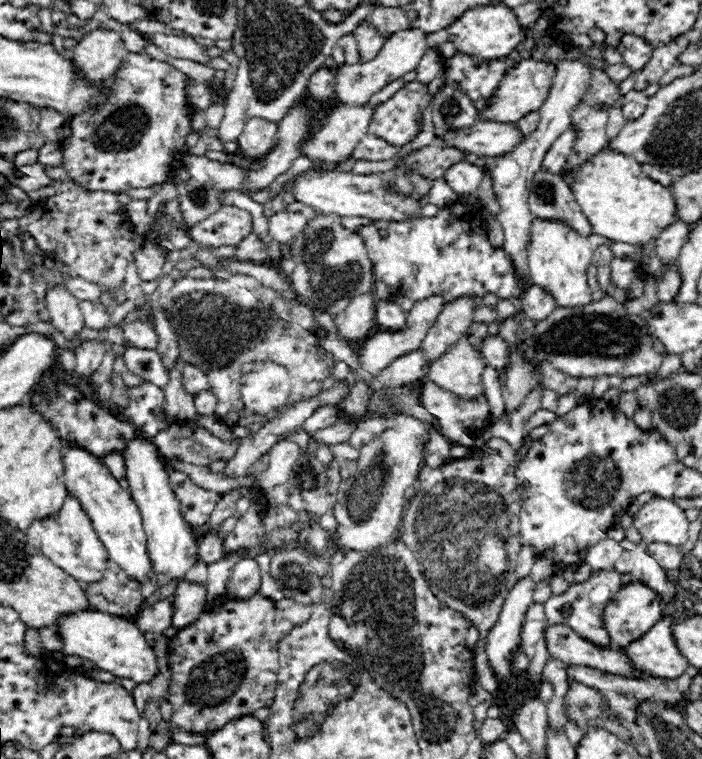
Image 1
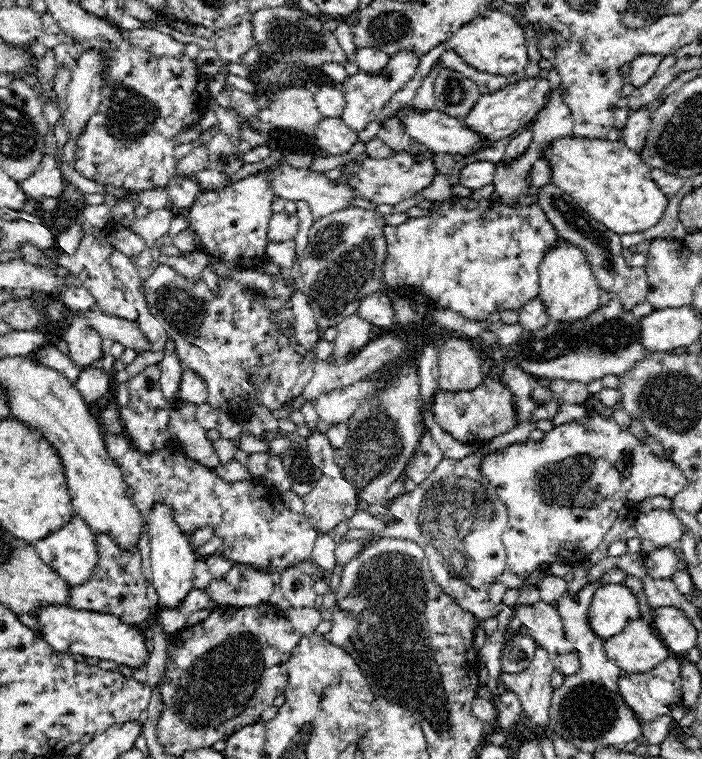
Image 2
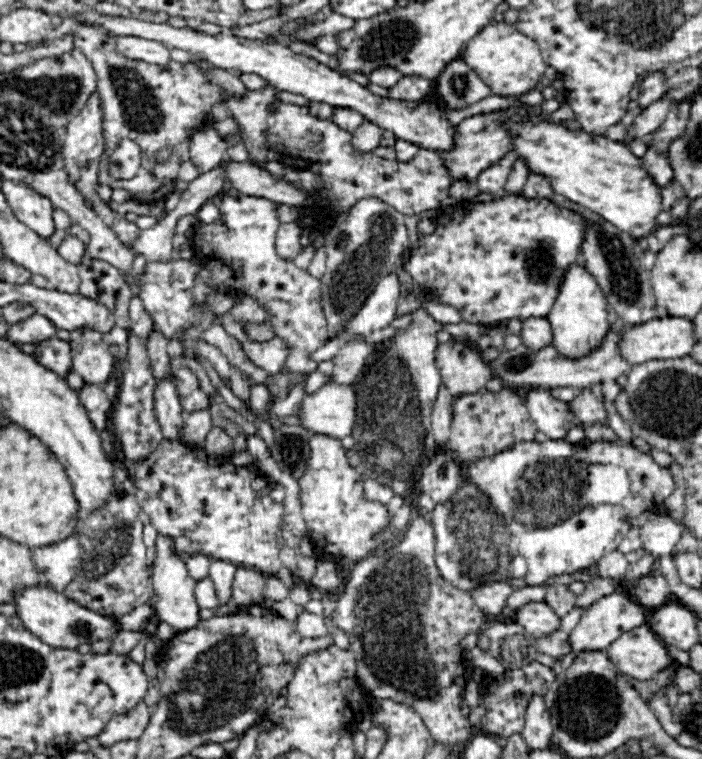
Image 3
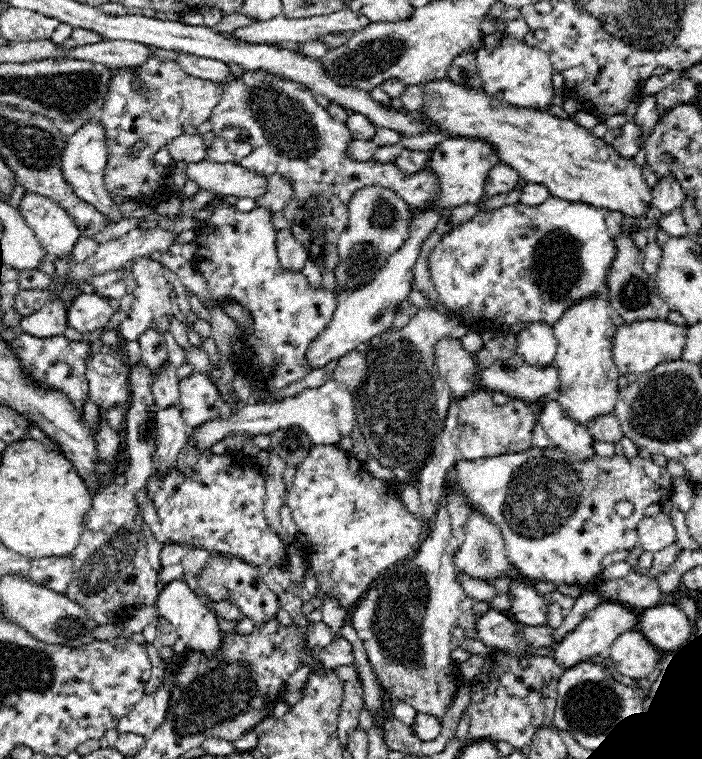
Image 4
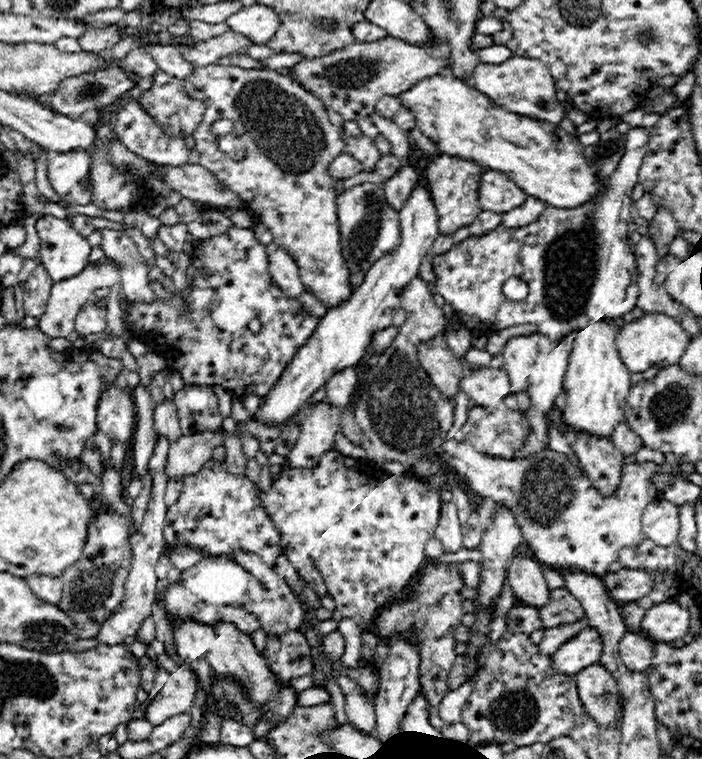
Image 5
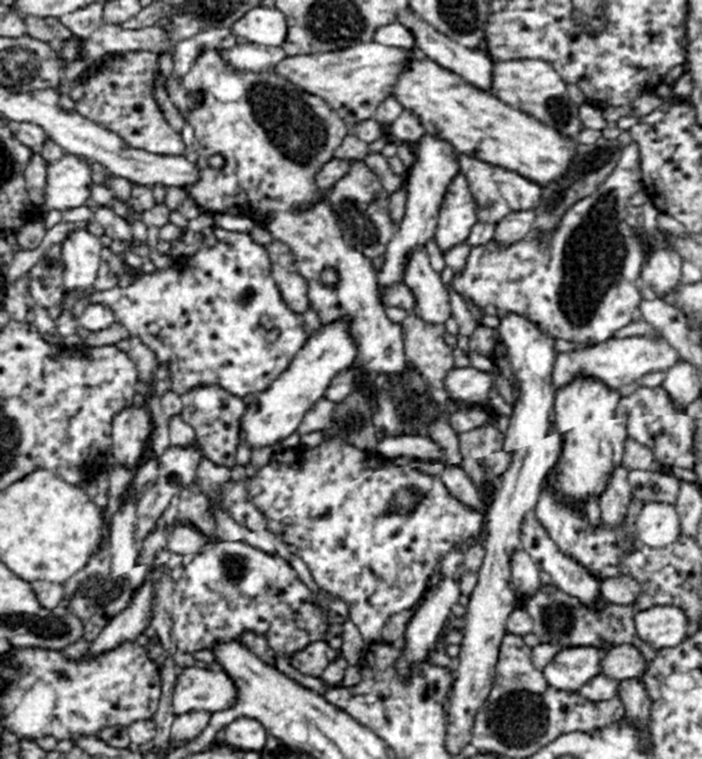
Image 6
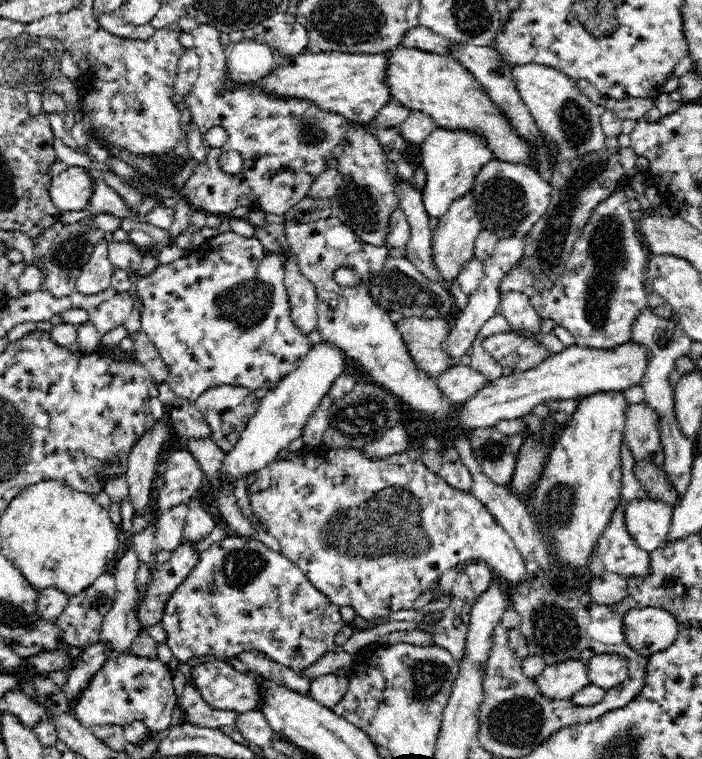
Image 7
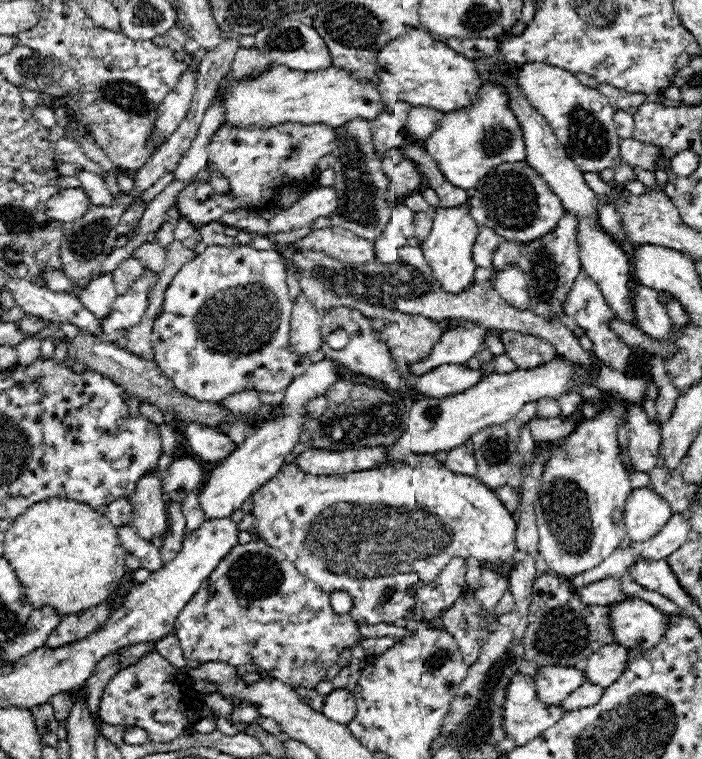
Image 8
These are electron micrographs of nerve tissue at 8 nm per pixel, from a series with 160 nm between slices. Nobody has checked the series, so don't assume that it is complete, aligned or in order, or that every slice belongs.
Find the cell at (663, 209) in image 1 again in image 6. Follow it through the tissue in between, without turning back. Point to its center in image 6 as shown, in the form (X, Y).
(449, 108)

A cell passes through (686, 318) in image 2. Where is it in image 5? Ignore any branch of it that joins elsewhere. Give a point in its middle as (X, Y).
(657, 340)

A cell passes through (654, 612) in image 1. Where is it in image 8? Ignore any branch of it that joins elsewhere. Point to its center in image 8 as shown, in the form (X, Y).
(555, 685)

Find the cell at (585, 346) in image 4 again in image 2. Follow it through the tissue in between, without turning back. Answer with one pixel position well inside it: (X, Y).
(568, 287)

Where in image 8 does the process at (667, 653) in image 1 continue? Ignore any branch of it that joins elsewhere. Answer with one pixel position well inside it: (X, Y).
(603, 669)

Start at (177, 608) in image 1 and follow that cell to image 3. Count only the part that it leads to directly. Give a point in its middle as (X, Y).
(249, 586)

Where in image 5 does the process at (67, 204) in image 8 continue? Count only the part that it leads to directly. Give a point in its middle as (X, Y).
(70, 173)

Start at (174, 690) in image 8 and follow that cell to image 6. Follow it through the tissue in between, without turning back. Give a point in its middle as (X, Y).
(35, 693)

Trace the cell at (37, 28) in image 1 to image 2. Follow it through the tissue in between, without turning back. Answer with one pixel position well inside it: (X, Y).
(22, 24)

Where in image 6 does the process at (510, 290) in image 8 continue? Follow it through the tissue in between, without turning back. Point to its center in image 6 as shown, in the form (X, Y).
(531, 354)

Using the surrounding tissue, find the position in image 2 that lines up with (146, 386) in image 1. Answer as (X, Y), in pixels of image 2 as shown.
(146, 387)

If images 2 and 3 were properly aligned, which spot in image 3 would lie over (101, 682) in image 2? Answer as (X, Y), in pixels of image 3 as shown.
(95, 677)

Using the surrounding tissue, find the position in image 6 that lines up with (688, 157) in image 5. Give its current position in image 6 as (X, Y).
(689, 152)

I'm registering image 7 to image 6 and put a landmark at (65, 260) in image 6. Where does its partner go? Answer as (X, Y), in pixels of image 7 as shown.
(72, 258)

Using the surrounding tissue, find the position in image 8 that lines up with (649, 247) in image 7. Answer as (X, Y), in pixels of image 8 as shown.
(649, 241)

